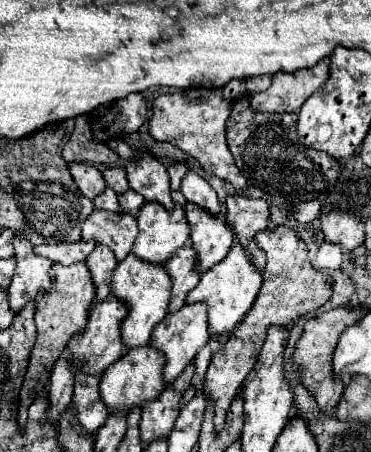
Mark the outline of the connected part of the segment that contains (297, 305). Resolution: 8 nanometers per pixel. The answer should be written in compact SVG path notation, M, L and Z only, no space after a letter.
M275 227L273 231L261 231L255 235L255 243L259 249L263 249L267 257L267 265L263 269L261 291L249 315L245 317L245 323L237 327L237 339L227 341L225 347L213 355L207 375L205 375L203 393L207 401L215 405L215 419L213 419L215 433L221 433L229 405L237 397L241 383L245 381L245 375L249 373L249 367L253 367L253 359L257 359L261 351L261 343L265 339L267 329L271 325L293 327L301 317L317 311L317 307L325 305L331 297L331 285L329 285L331 277L311 267L305 243L297 239L297 235L289 227Z

